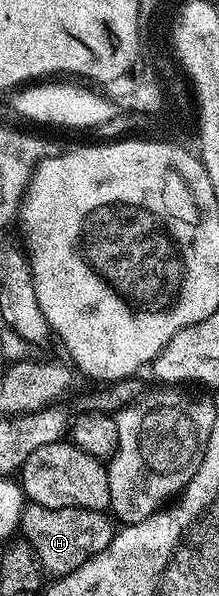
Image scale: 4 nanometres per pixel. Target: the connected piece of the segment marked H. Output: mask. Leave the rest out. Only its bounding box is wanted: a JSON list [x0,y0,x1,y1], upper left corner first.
[21,504,116,578]

